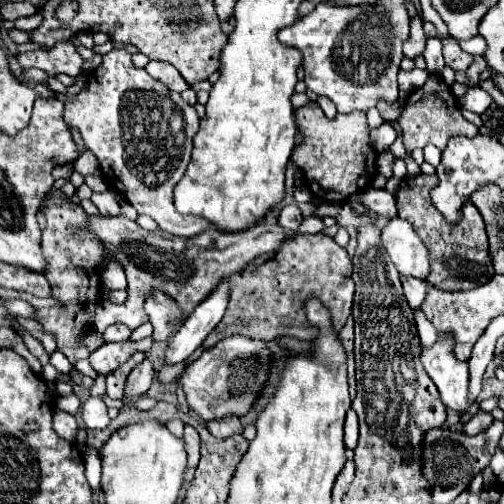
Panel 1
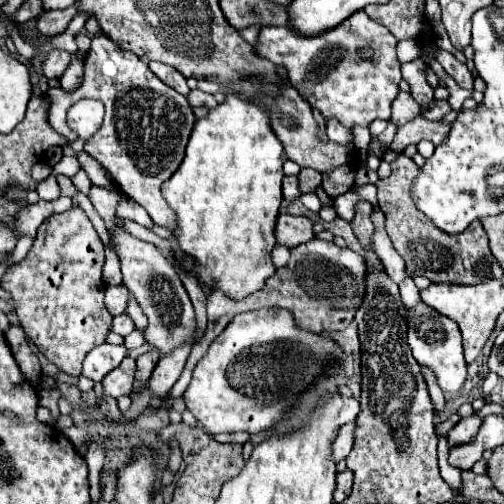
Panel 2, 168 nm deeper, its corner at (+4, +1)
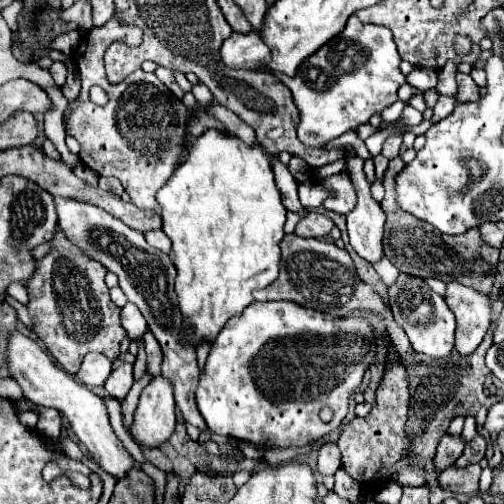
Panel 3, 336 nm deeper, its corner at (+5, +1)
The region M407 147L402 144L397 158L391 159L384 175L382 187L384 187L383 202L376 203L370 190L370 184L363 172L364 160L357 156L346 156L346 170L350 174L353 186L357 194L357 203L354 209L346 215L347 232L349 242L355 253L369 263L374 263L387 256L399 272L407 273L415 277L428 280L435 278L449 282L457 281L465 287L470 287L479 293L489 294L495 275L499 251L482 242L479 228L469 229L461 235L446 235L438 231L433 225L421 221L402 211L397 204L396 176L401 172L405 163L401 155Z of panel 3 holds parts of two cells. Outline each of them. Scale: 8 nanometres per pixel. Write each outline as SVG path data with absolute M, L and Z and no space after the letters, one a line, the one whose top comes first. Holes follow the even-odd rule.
M402 144L397 158L389 161L382 182L384 198L380 206L386 216L382 240L384 256L389 258L391 264L399 272L426 281L428 278L435 278L444 281L446 284L457 281L457 283L470 287L479 293L489 294L497 273L499 251L482 242L479 228L469 229L466 233L457 236L446 235L438 231L433 225L417 219L414 215L402 211L401 207L398 207L395 183L397 174L405 167L401 155L406 150L407 147Z
M346 156L346 170L350 174L357 194L354 209L346 215L349 242L355 253L369 263L384 256L382 240L386 221L380 203L373 200L370 184L363 172L364 160L357 156Z

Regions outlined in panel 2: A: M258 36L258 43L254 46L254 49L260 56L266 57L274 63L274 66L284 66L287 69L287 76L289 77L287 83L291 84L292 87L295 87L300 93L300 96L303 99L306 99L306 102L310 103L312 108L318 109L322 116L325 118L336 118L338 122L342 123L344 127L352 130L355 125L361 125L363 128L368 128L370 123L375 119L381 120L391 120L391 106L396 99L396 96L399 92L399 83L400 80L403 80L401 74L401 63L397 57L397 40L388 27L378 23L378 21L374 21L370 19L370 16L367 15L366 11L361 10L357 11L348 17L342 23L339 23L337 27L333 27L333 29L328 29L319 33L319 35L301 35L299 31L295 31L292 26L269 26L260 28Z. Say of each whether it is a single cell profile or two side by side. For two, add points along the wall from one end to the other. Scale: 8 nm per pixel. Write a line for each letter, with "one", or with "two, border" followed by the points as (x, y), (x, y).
A: one

